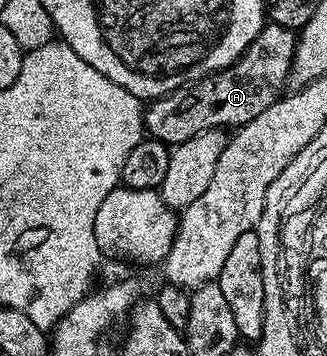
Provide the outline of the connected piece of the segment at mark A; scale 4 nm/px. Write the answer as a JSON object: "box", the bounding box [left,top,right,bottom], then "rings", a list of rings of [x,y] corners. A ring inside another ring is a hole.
{"box":[141,22,296,145],"rings":[[[264,22],[261,33],[257,33],[255,40],[233,66],[216,71],[206,79],[197,79],[188,86],[178,87],[159,99],[150,100],[141,118],[142,125],[147,126],[146,134],[160,139],[162,143],[174,145],[189,141],[189,137],[197,137],[197,133],[227,127],[238,129],[253,121],[253,117],[265,113],[265,109],[284,94],[295,56],[296,38],[292,28]]]}

